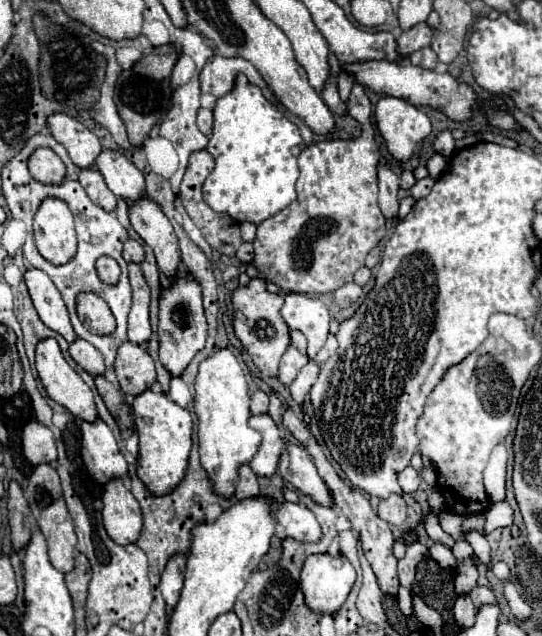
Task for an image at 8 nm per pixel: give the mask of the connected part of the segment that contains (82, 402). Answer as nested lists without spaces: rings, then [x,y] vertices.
[[[45,339],[37,345],[37,355],[35,355],[35,367],[37,367],[37,373],[45,385],[45,391],[47,395],[63,405],[65,409],[69,409],[77,419],[81,421],[87,421],[87,423],[93,423],[99,419],[97,415],[97,407],[95,407],[95,399],[93,399],[93,391],[85,385],[85,381],[75,373],[73,367],[69,367],[69,363],[65,361],[65,357],[61,355],[59,351],[59,345],[55,339]]]

